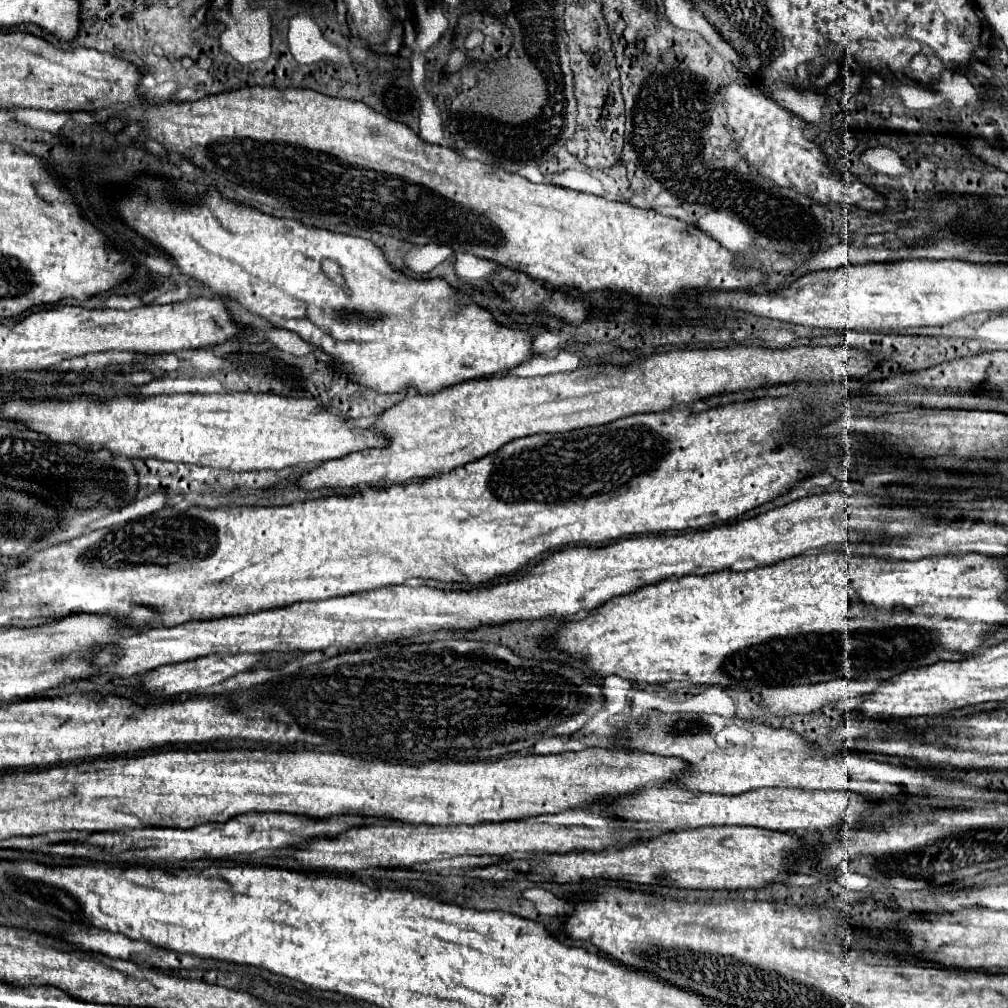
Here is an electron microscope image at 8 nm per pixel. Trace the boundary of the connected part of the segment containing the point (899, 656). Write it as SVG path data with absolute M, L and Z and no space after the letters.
M832 549L832 551L820 551L820 553L812 553L812 555L800 555L796 559L786 559L784 563L772 565L772 567L758 567L758 569L750 569L750 571L716 571L716 573L708 573L708 575L690 575L690 577L678 577L678 579L666 579L658 585L646 585L630 595L622 595L616 597L608 603L604 603L602 607L598 607L594 613L590 611L590 615L582 621L572 621L568 625L564 625L562 629L558 629L554 645L574 657L584 657L588 661L588 665L592 667L592 671L600 673L602 677L608 677L612 673L630 679L630 681L638 681L638 683L668 683L668 681L690 681L696 685L724 685L724 687L738 687L738 689L748 689L754 693L760 693L764 687L784 687L784 685L804 685L804 683L822 683L822 681L832 681L832 679L864 679L864 677L872 677L876 681L888 681L894 675L900 675L908 669L920 667L920 665L928 665L934 661L952 661L952 659L966 659L970 655L974 655L980 645L992 637L996 631L1002 629L1000 623L984 623L984 621L968 621L968 619L952 619L952 617L926 617L926 621L932 621L932 627L922 629L922 627L896 627L886 623L882 617L884 615L894 615L892 609L884 609L884 607L876 607L876 605L864 605L864 603L854 603L854 605L844 605L844 587L848 583L852 583L852 573L864 569L866 565L878 565L882 569L882 573L888 573L894 569L898 561L892 559L884 559L884 557L876 557L876 555L848 555L840 549Z

